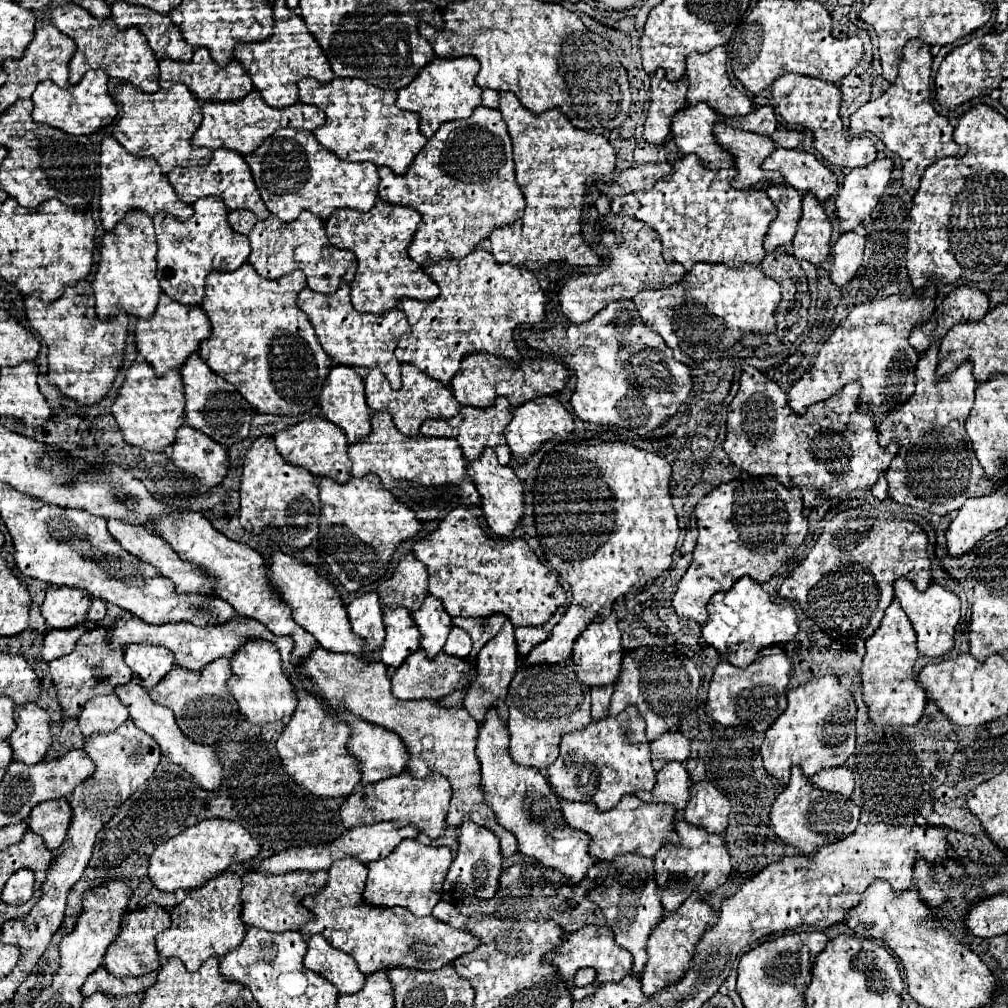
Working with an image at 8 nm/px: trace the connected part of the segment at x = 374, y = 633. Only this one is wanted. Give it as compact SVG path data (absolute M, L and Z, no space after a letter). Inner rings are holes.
M377 592L361 594L347 606L347 612L349 612L353 630L361 638L369 640L369 648L383 644L385 630L383 630L383 614L381 614L381 604L379 604Z

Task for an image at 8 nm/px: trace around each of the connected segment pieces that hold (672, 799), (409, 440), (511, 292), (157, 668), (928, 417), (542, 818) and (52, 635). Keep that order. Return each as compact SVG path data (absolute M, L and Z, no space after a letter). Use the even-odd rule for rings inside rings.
M667 762L657 772L657 784L651 792L639 790L635 794L645 802L665 802L675 806L677 812L683 812L689 798L689 774L681 762Z
M375 412L371 418L371 434L367 438L363 438L361 442L349 444L349 458L353 462L353 476L361 478L363 474L377 474L383 482L383 486L395 494L395 498L399 498L399 502L403 502L405 506L409 506L417 518L421 522L427 520L437 520L443 516L443 512L455 508L455 506L471 506L471 504L479 504L479 494L475 490L475 484L471 482L471 478L467 478L465 474L465 458L461 454L461 446L457 440L453 438L429 438L423 434L417 436L405 436L397 430L393 416L389 412Z
M475 246L463 260L431 262L423 270L433 276L441 294L433 302L411 298L399 302L411 326L395 350L399 362L409 362L443 384L451 382L461 358L469 352L489 352L519 364L513 328L519 324L537 324L545 314L546 297L539 286L538 273L513 264L497 264L481 246Z
M129 644L125 648L125 664L141 678L141 684L149 690L153 688L175 664L173 652L165 646Z
M941 340L925 350L915 368L915 392L895 412L885 414L877 426L881 444L889 444L893 438L899 440L899 452L887 468L885 476L889 482L889 496L895 502L909 504L915 508L929 510L933 514L949 514L959 510L971 496L989 494L999 480L985 480L981 464L977 462L971 442L965 432L977 382L973 378L973 364L961 362L955 372L945 378L937 378L937 352Z
M491 708L479 726L477 758L483 772L485 802L495 812L497 822L517 836L519 850L525 856L535 858L547 868L559 870L569 882L581 882L587 870L595 864L589 854L589 834L571 828L561 816L557 794L551 794L549 782L537 768L521 766L509 756L509 732L497 710Z
M81 622L79 626L69 628L69 630L53 630L51 628L43 640L43 650L41 650L43 660L51 662L55 658L67 656L69 652L75 650L75 644L83 634L85 634L85 622Z

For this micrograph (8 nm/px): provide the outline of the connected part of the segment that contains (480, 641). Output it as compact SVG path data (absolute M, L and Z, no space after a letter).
M493 614L489 618L453 618L453 624L467 630L471 634L471 640L473 640L473 650L469 654L469 664L473 666L475 664L475 656L477 652L485 646L485 642L489 642L497 630L501 630L503 622L505 622L505 614Z

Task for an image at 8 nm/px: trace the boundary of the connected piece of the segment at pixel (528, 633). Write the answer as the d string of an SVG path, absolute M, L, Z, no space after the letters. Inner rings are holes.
M517 626L515 628L515 640L517 640L517 650L521 656L529 654L529 650L533 646L537 646L539 642L547 640L549 632L545 630L545 626Z

